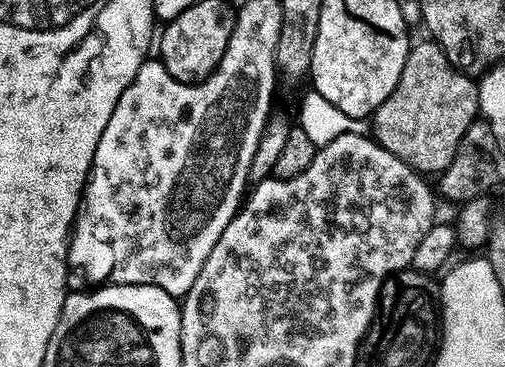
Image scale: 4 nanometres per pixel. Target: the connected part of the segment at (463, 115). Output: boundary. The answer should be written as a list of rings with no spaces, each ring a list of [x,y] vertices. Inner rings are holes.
[[[433,39],[411,43],[396,90],[374,111],[374,140],[419,174],[441,174],[452,162],[460,138],[479,119],[478,85],[444,54]]]

